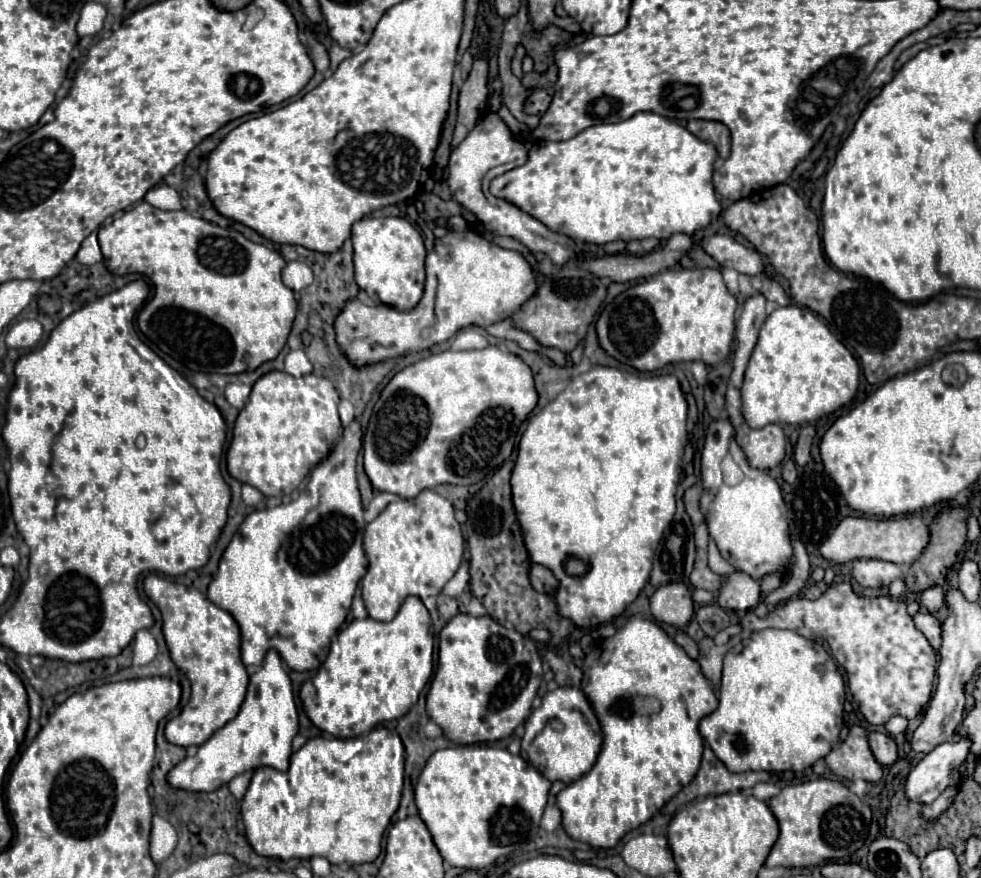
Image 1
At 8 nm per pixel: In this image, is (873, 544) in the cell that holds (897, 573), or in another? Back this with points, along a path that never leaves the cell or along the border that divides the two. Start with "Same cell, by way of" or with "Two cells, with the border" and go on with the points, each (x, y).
Two cells, with the border (851, 564), (853, 564), (853, 561), (858, 561), (861, 559), (874, 559), (896, 563), (897, 565), (902, 565), (905, 567)

